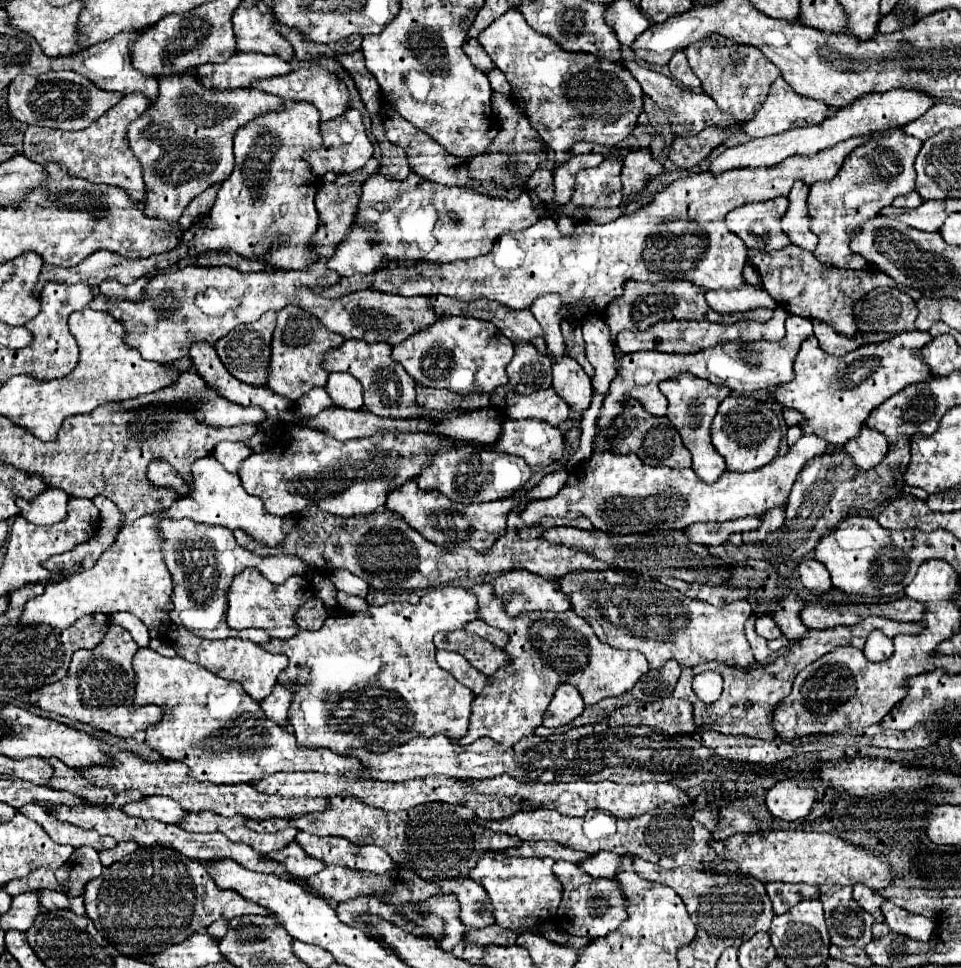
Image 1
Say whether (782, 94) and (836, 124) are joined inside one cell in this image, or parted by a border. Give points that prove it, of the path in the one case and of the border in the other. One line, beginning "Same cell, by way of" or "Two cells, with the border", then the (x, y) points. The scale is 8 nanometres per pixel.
Two cells, with the border (752, 138), (783, 134), (788, 130), (822, 124), (822, 122), (826, 120), (828, 116), (831, 116), (833, 113), (835, 113), (836, 110)

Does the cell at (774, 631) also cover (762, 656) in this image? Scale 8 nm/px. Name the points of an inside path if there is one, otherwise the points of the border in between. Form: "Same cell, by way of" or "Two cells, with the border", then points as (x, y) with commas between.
Two cells, with the border (756, 616), (756, 634), (758, 634), (758, 636), (761, 636), (762, 638), (765, 638), (767, 641)

